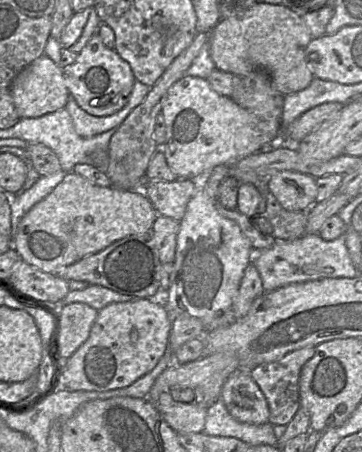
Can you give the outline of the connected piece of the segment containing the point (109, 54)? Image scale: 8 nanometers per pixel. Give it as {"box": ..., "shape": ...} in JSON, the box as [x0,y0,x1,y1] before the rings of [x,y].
{"box":[62,33,135,117],"shape":[[[97,33],[90,37],[76,60],[62,70],[70,95],[84,111],[98,117],[120,111],[127,104],[135,82],[129,63],[114,49],[106,47]]]}

